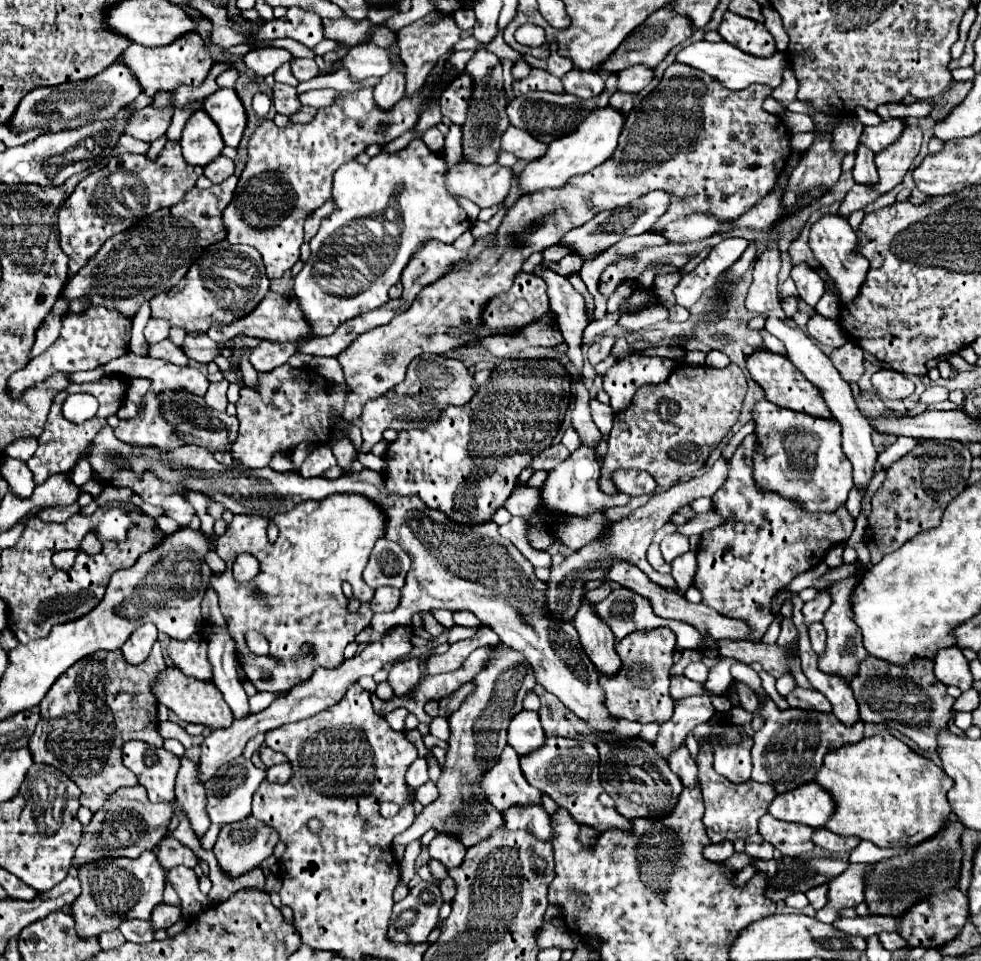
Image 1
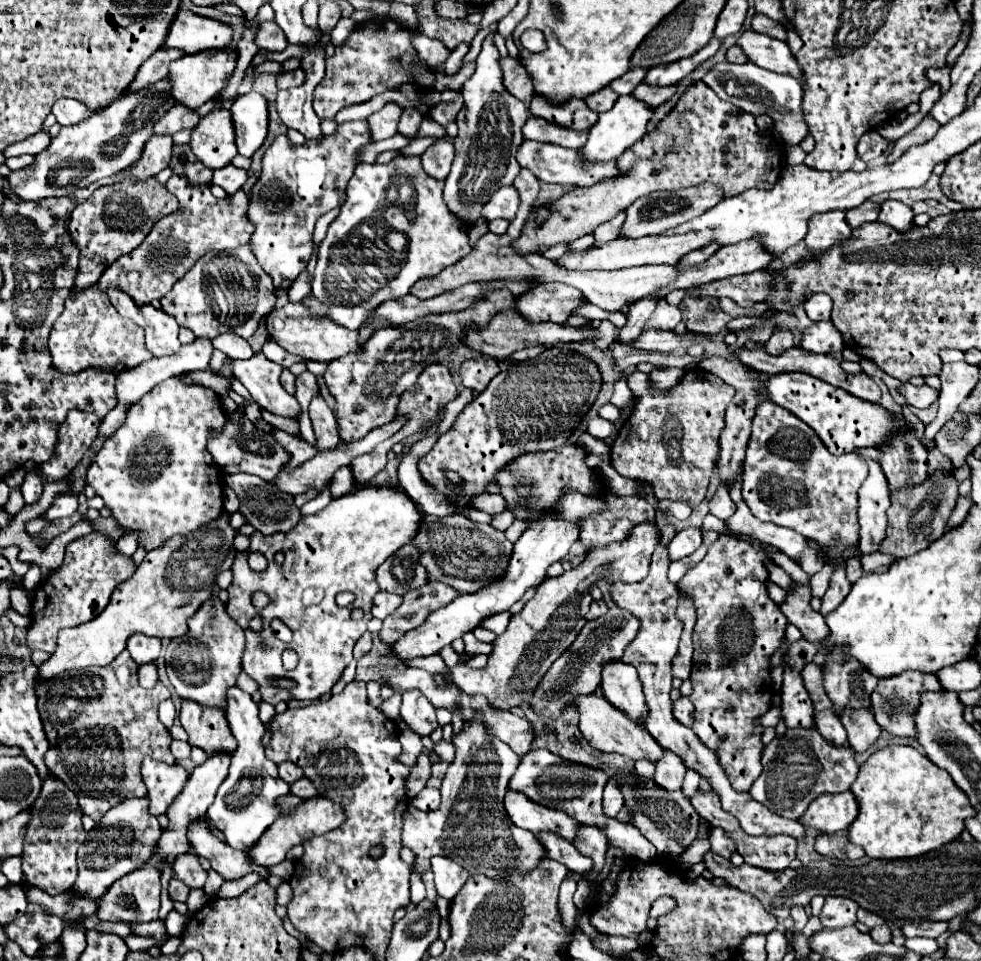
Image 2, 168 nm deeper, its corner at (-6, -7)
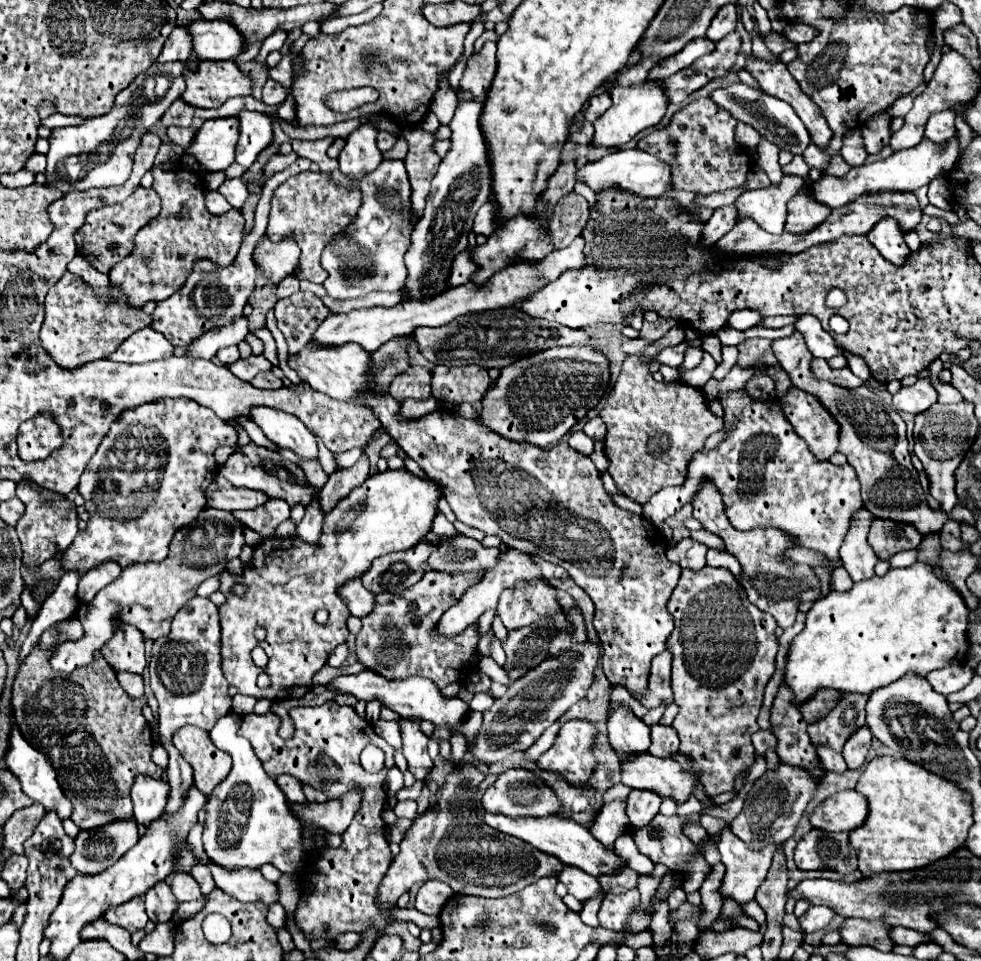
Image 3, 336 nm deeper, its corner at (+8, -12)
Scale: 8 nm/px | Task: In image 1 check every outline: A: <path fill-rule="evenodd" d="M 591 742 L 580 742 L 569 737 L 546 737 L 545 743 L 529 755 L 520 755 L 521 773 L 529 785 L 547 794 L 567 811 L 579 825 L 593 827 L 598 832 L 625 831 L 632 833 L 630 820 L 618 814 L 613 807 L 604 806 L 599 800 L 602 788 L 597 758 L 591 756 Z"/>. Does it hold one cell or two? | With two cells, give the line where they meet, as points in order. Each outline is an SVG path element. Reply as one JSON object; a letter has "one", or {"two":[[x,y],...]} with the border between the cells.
{"A":"one"}

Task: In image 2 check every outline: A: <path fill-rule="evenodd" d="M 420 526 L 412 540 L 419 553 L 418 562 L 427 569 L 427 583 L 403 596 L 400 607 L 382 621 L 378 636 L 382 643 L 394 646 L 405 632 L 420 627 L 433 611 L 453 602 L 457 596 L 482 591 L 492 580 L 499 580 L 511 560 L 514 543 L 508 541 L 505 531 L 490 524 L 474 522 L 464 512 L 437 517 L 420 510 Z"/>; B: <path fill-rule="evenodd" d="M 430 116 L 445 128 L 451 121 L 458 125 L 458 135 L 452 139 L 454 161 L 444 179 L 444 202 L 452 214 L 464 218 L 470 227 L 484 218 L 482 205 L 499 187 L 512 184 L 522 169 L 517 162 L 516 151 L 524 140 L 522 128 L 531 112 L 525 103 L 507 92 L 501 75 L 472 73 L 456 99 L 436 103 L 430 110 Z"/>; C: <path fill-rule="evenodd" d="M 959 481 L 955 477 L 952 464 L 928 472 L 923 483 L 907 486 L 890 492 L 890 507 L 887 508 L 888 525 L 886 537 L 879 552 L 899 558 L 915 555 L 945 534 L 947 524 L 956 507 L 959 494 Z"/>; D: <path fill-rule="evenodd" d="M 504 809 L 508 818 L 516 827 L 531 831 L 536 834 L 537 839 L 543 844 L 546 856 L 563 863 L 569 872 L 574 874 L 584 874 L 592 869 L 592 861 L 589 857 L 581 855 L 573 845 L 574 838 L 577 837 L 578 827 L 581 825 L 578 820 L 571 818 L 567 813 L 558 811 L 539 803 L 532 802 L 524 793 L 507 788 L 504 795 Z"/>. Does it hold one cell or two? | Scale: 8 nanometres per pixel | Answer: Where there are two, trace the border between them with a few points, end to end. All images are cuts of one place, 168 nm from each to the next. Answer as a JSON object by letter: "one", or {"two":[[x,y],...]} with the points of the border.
{"A":{"two":[[428,582],[437,580],[446,583],[458,595]]},"B":{"two":[[459,93],[462,95],[463,104],[455,116],[456,121]]},"C":"one","D":{"two":[[536,834],[540,830],[551,830],[572,842]]}}

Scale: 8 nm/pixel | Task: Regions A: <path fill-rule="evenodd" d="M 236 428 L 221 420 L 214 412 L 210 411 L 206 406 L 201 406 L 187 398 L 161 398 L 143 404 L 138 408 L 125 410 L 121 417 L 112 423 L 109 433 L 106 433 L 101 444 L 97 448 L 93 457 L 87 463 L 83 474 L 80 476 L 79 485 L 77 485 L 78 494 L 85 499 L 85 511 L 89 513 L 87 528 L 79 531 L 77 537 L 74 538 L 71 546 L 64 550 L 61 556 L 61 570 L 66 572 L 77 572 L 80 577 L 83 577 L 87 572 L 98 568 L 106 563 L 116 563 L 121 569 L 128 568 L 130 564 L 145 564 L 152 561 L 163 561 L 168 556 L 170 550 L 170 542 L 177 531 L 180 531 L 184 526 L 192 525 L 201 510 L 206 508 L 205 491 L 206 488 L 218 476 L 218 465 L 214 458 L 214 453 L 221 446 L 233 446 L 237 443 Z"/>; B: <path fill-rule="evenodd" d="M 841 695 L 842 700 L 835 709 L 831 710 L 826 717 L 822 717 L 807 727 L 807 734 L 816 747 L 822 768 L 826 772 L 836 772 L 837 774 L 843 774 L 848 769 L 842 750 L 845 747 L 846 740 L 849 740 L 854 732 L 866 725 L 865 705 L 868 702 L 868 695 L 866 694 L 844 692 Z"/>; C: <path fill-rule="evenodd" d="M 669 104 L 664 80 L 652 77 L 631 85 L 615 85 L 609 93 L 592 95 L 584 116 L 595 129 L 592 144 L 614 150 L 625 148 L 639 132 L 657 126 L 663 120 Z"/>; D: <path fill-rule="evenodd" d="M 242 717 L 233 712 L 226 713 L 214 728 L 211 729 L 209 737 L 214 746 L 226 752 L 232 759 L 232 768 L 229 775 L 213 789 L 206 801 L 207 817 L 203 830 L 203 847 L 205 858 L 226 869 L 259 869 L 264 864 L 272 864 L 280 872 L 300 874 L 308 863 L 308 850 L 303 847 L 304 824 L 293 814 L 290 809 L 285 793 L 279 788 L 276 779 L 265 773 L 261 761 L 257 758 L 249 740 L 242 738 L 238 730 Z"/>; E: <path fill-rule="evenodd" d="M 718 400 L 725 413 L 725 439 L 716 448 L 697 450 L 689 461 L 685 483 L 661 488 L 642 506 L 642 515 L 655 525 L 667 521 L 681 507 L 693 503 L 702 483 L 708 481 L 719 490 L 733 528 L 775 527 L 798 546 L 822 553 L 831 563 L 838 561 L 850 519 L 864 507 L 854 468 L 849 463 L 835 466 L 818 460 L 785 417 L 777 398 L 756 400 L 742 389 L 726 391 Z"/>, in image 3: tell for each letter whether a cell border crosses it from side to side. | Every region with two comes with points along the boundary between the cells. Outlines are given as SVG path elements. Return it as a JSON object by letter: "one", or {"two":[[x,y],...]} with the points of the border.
{"A":"one","B":{"two":[[815,746],[827,744],[841,753]]},"C":{"two":[[607,93],[610,95],[610,105],[599,117],[591,122]]},"D":"one","E":"one"}

